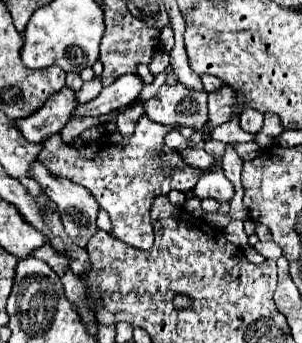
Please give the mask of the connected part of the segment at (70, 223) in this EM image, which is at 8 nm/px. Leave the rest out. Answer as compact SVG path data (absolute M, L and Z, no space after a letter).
M36 161L28 175L32 175L34 181L38 181L38 185L42 187L42 191L46 195L50 195L50 201L56 203L58 207L58 213L62 217L62 223L64 223L64 229L66 229L66 235L70 237L72 245L76 247L86 247L86 243L90 241L90 235L94 235L94 231L98 231L96 227L96 215L98 215L98 203L94 203L94 199L90 199L90 193L84 189L84 187L78 187L76 183L72 183L70 179L66 177L58 177L58 175L52 175L40 161Z

